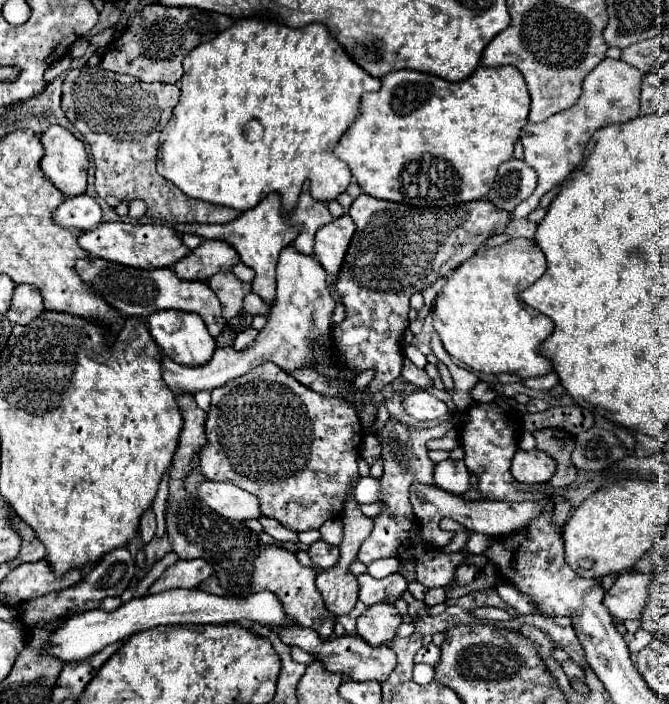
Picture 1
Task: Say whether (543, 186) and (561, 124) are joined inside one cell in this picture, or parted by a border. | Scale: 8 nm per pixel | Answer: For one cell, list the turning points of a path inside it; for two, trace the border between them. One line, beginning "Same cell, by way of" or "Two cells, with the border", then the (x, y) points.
Same cell, by way of (547, 185), (561, 152)

